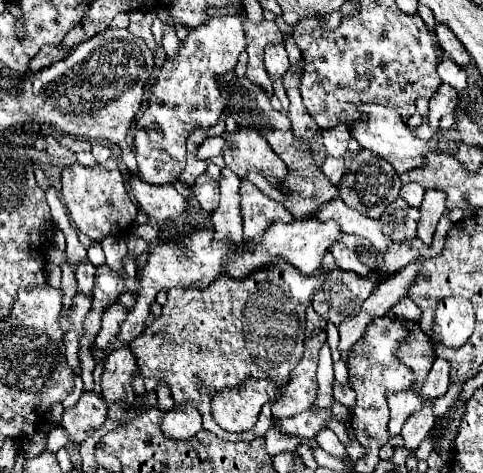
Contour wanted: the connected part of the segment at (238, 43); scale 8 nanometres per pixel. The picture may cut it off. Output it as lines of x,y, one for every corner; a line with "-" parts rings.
237,16
211,18
199,26
181,44
175,60
165,60
157,82
151,88
151,100
135,128
135,156
141,178
151,184
173,184
185,168
185,140
195,128
211,128
223,114
223,100
217,90
217,76
233,70
239,54
245,50
243,22

